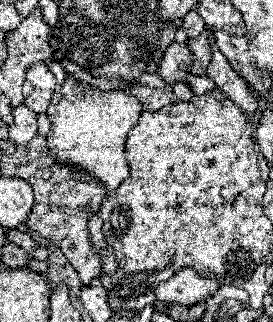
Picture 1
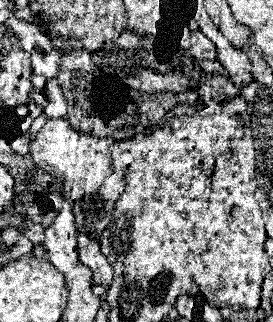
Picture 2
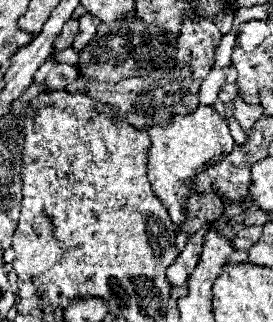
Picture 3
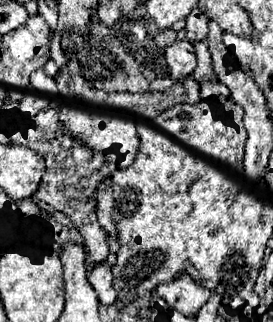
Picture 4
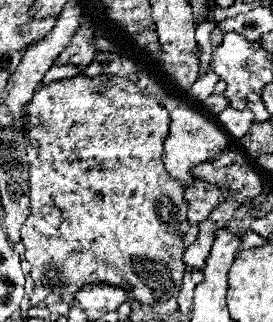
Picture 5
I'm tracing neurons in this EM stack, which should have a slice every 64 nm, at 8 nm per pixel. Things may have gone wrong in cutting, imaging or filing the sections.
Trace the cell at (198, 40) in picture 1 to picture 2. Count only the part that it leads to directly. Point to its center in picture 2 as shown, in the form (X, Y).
(214, 90)

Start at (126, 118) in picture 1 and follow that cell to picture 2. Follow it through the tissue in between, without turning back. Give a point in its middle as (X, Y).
(81, 164)

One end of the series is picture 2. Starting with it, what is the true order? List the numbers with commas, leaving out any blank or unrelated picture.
2, 3, 5, 4, 1

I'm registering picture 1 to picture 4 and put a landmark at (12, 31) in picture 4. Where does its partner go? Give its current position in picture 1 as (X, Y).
(8, 33)

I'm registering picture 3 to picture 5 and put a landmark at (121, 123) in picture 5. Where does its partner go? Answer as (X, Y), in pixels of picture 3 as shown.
(100, 140)

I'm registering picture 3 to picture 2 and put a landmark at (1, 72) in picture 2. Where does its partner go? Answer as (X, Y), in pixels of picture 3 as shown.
(263, 65)

